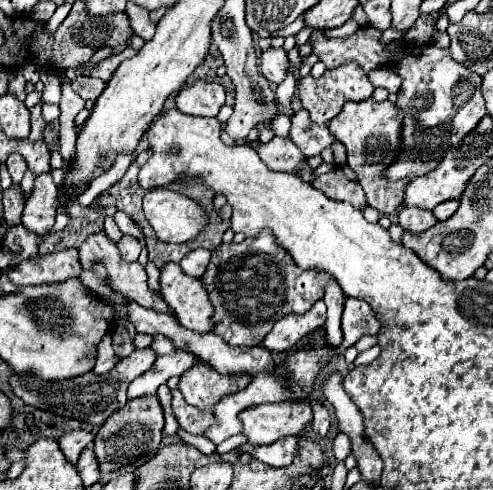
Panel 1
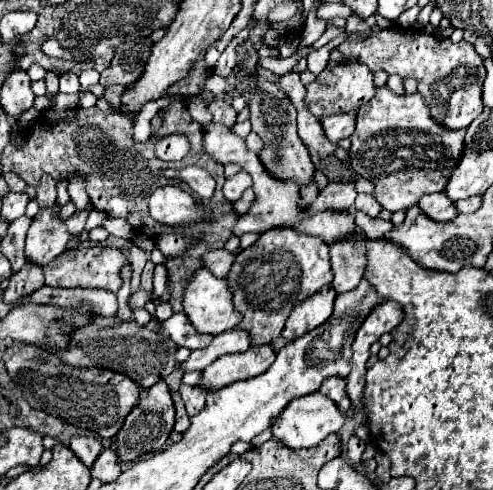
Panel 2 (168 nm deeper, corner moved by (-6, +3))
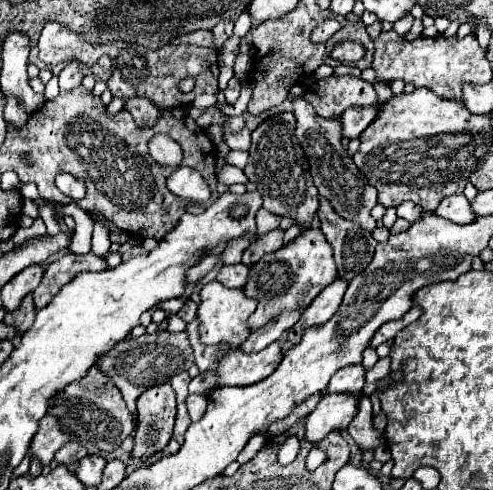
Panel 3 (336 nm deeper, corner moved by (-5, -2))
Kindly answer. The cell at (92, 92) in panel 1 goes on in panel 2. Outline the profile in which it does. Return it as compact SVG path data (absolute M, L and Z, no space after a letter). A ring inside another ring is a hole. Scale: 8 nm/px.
M110 86L110 88L106 88L104 98L112 104L112 108L120 108L122 106L122 94L124 92L126 92L124 86Z

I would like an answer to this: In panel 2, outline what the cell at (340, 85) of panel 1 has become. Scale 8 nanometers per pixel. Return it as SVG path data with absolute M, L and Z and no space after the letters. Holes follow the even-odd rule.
M340 64L336 68L326 68L322 74L316 76L312 84L306 86L306 90L308 90L306 106L318 118L342 114L342 112L356 112L362 104L366 104L376 94L372 72L370 68L366 68L366 64L346 64L346 66Z

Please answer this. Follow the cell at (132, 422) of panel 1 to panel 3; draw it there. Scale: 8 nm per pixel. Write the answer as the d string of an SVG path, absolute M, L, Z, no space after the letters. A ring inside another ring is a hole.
M169 383L147 389L137 399L137 431L133 435L135 459L167 447L175 425L175 393Z

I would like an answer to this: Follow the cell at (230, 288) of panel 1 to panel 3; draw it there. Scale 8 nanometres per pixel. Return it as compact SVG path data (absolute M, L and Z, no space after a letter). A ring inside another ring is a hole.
M307 229L287 245L279 247L273 253L267 253L249 267L249 277L245 295L257 301L257 309L249 317L249 329L257 331L269 321L277 319L283 311L301 311L305 309L313 297L319 295L323 287L333 283L337 279L337 269L331 253L331 245L325 241L325 235L319 229Z

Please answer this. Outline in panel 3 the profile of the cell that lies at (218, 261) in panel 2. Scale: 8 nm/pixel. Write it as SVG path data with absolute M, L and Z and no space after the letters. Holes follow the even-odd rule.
M243 263L225 265L225 267L221 267L221 271L217 273L217 281L219 281L221 285L225 285L225 287L245 287L247 273L249 273L249 267L243 265Z

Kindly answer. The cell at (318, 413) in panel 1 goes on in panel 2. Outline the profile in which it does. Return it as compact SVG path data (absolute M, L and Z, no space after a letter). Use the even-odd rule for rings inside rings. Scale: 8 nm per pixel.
M338 376L326 378L320 386L320 392L330 396L342 412L346 412L350 408L350 398L348 398L348 392L346 392L346 378L338 378Z

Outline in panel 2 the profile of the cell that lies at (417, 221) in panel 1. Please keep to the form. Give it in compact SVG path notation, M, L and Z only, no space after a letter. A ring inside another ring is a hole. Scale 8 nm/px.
M442 192L442 194L428 194L422 196L422 200L418 202L418 206L432 218L438 222L448 222L454 216L458 216L456 204Z

